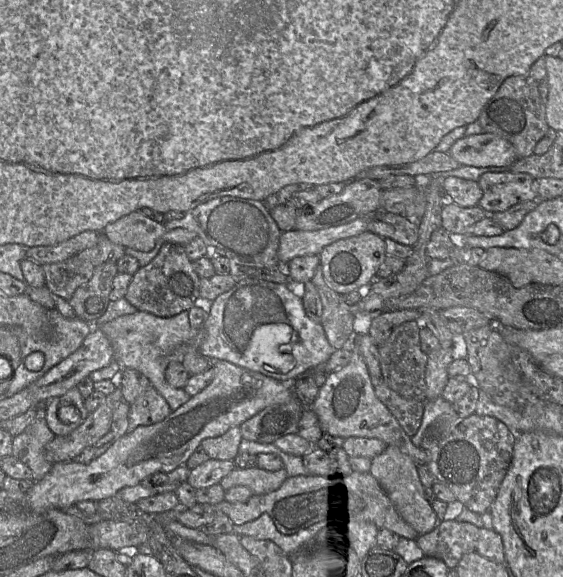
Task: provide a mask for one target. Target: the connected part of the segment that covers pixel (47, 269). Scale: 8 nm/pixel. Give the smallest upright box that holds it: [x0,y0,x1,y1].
[42,256,95,300]

